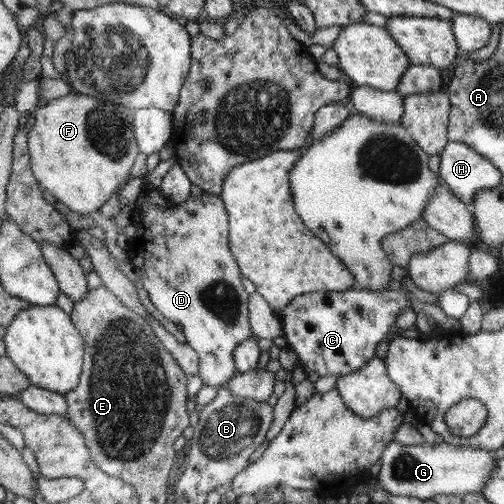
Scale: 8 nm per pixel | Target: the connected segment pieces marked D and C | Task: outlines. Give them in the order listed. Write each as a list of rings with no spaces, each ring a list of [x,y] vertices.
[[[203,192],[199,198],[190,196],[170,209],[140,209],[136,222],[142,234],[128,240],[125,249],[129,263],[134,266],[156,310],[170,322],[182,325],[186,344],[198,355],[198,376],[203,384],[219,389],[238,373],[234,351],[244,340],[254,336],[248,319],[249,295],[241,282],[242,272],[228,247],[228,213],[224,201],[220,195]]]
[[[349,289],[345,292],[319,291],[310,292],[301,296],[296,296],[286,309],[278,315],[284,326],[284,333],[288,341],[288,347],[294,349],[297,354],[299,365],[306,374],[317,372],[318,376],[328,374],[339,374],[339,376],[349,372],[358,371],[362,365],[366,364],[375,356],[375,348],[382,341],[386,340],[393,328],[396,317],[406,308],[410,308],[409,294],[388,290],[386,292],[370,292],[367,290]]]

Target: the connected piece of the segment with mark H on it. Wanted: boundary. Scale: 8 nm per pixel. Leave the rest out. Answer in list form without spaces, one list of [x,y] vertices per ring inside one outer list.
[[[448,141],[439,156],[440,180],[468,206],[476,192],[492,190],[503,183],[502,172],[467,144]]]

